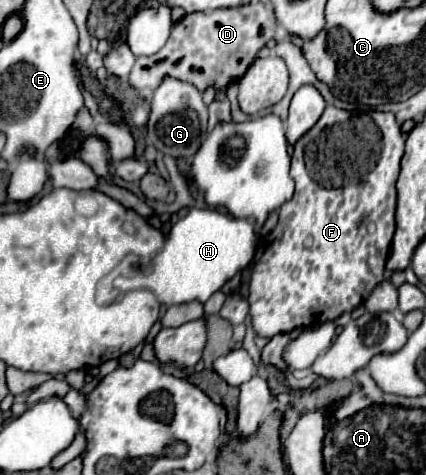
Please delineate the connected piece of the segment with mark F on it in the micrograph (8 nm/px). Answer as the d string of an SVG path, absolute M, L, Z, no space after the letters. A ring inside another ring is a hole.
M327 106L317 124L295 142L291 156L295 194L279 208L279 222L257 246L251 268L247 300L253 328L259 336L273 338L281 332L293 332L295 328L335 320L343 312L351 312L363 304L371 290L385 278L385 260L395 234L395 180L403 150L405 136L393 112L367 112L353 116L349 110L335 106ZM363 214L369 218L363 228L357 228L355 222Z

